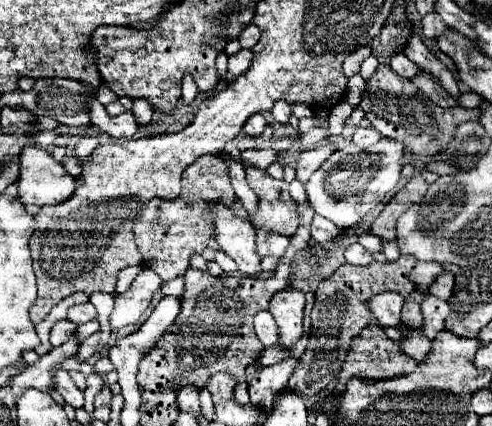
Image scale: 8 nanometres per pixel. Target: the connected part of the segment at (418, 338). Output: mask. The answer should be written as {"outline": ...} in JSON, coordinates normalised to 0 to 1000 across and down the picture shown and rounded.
{"outline":[[[821,777],[821,786],[825,786],[825,800],[813,805],[813,815],[821,815],[821,824],[833,829],[833,838],[854,847],[858,833],[866,833],[866,824],[878,815],[874,800],[858,782],[829,782],[829,777]]]}

